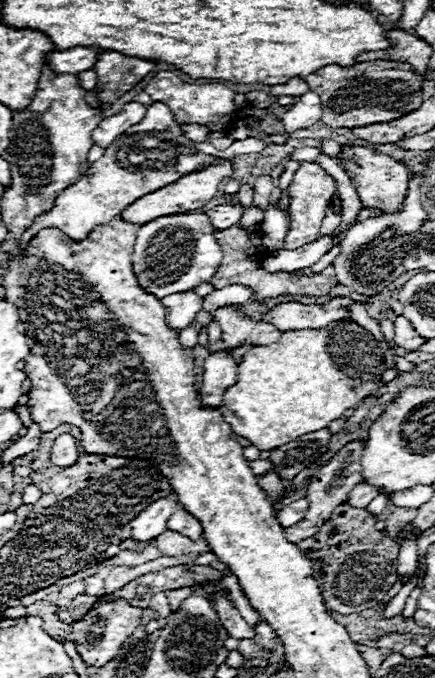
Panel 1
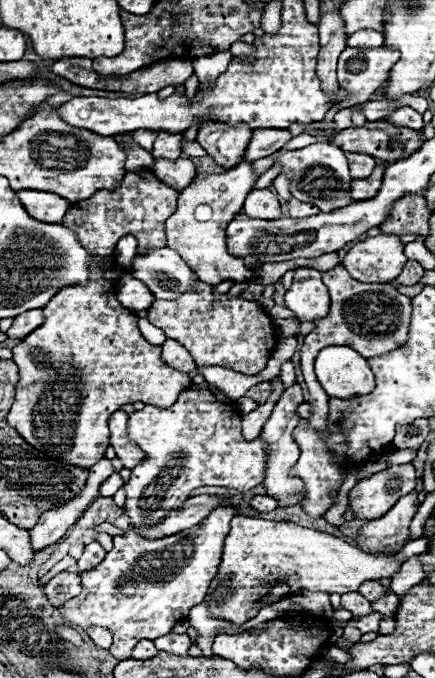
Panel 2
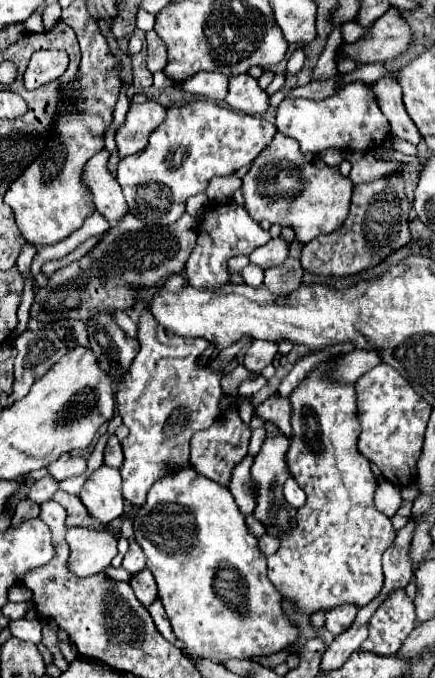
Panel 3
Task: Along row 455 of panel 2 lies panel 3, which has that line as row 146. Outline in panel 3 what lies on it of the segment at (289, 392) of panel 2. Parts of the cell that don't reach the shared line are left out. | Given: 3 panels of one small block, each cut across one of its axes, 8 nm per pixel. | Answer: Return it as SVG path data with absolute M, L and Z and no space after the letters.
M278 132L272 146L264 148L264 154L252 162L250 172L244 176L242 194L244 208L252 220L290 226L296 238L306 244L322 234L334 232L340 222L344 222L352 188L350 178L344 178L338 168L328 166L322 158L306 158L294 138L286 138Z

